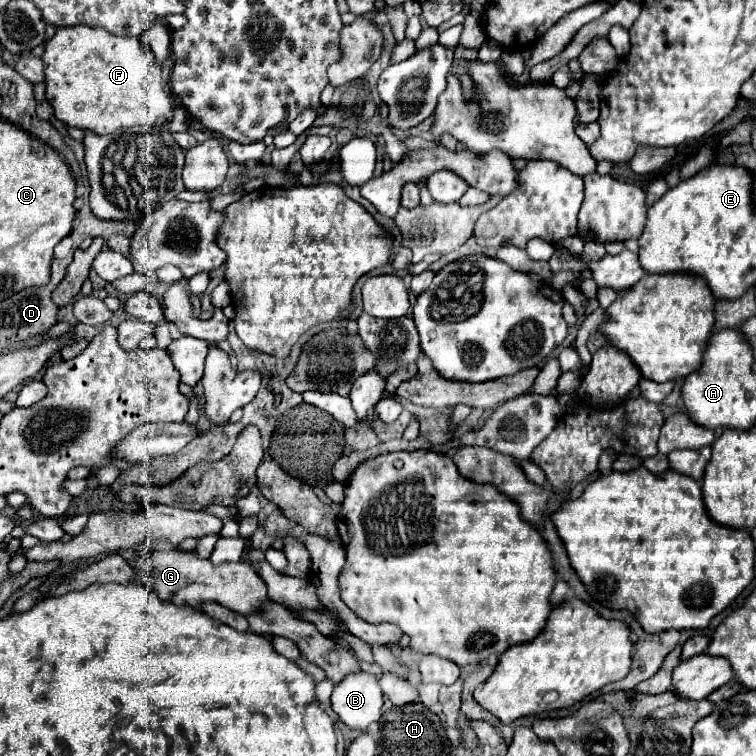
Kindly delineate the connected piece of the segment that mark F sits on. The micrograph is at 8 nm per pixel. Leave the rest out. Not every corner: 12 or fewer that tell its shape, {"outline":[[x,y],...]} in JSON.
{"outline":[[58,28],[46,100],[100,136],[172,120],[140,38]]}

